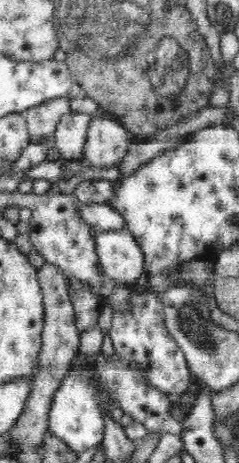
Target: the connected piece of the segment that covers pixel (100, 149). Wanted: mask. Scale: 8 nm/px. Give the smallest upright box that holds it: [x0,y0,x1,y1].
[83,116,131,168]

